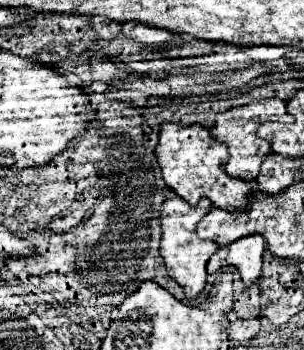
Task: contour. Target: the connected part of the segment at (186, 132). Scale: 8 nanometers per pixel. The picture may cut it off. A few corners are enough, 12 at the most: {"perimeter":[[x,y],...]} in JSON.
{"perimeter":[[164,123],[156,157],[168,189],[244,211],[252,183],[224,169],[226,145],[200,125]]}

